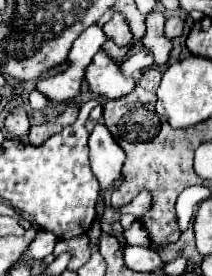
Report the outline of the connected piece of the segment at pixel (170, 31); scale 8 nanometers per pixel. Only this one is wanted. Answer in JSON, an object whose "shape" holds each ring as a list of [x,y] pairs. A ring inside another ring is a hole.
{"shape":[[[179,16],[167,18],[167,22],[165,22],[165,38],[175,40],[175,38],[181,36],[181,32],[183,32],[183,18],[179,18]]]}

